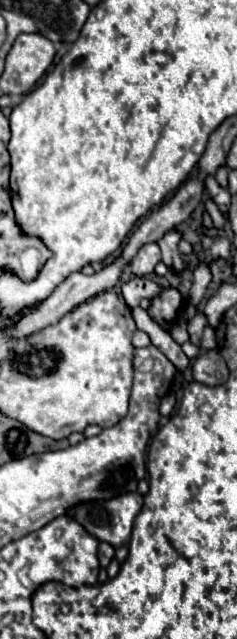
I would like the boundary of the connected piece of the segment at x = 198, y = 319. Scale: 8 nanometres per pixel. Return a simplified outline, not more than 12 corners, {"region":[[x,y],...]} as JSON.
{"region":[[196,314],[188,322],[190,342],[200,348],[202,330],[206,328],[204,314]]}

